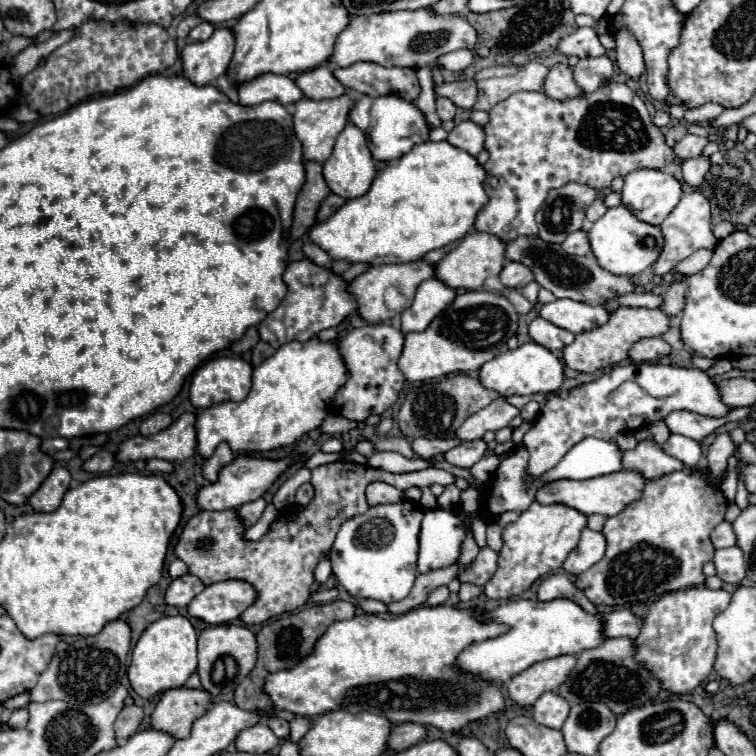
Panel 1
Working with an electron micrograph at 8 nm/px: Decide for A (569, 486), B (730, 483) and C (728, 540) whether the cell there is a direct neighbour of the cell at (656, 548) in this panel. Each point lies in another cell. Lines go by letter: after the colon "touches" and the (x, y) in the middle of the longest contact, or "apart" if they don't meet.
A: touches (632, 502)
B: touches (723, 494)
C: touches (711, 533)

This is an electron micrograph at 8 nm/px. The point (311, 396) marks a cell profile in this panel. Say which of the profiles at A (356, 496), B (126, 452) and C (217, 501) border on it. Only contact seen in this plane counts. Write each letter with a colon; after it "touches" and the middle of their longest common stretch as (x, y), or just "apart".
A: apart
B: touches (195, 435)
C: touches (245, 453)

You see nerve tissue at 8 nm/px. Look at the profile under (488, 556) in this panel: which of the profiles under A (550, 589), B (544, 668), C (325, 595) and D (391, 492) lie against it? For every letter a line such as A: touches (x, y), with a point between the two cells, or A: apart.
A: apart
B: apart
C: apart
D: apart

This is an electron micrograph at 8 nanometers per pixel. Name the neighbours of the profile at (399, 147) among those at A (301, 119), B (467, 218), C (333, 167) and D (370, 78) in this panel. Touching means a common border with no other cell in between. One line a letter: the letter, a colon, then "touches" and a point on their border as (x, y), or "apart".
A: touches (351, 109)
B: touches (409, 151)
C: touches (366, 138)
D: touches (387, 94)

